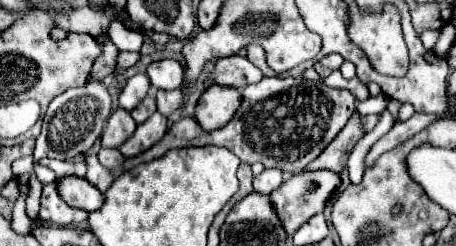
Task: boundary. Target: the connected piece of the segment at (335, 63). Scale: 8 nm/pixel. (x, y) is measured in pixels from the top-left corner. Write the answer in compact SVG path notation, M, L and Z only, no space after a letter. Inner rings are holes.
M331 53L331 55L323 57L321 61L317 61L313 67L315 67L315 71L319 73L319 77L321 77L321 79L325 79L329 73L333 73L335 69L339 69L339 67L341 67L341 63L343 63L343 57L341 57L341 55L337 55L337 53Z

